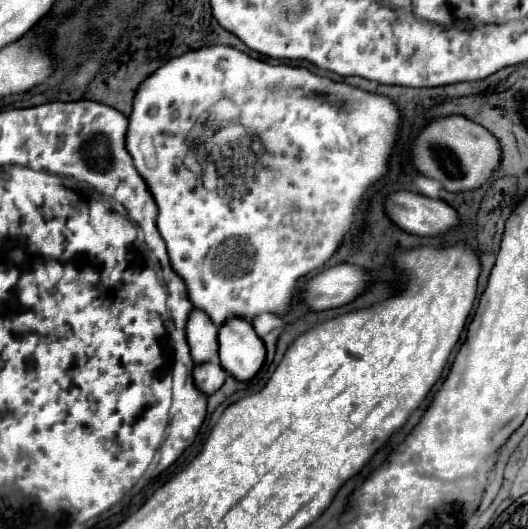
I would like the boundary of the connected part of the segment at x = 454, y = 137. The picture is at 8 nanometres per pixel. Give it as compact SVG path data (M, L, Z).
M453 115L429 123L415 139L413 163L425 177L437 179L449 193L475 191L487 183L501 165L501 143L485 127L467 117Z

